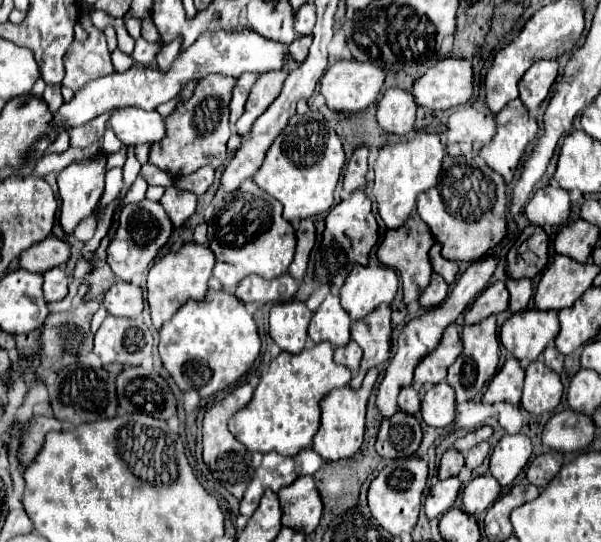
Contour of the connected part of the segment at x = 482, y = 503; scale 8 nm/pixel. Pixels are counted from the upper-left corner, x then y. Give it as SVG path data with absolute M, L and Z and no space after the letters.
M481 475L469 481L463 489L463 507L469 515L479 517L501 493L501 485L493 475Z

